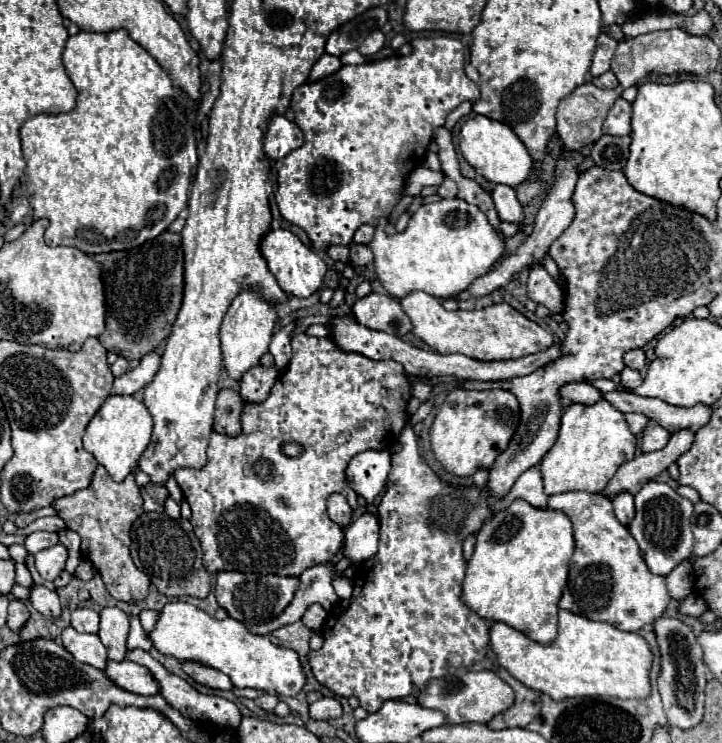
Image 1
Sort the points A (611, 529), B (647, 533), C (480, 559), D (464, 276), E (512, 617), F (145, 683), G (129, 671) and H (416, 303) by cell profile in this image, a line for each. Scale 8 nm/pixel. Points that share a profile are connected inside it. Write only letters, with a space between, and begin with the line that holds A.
A
B
C E
D
F G
H

